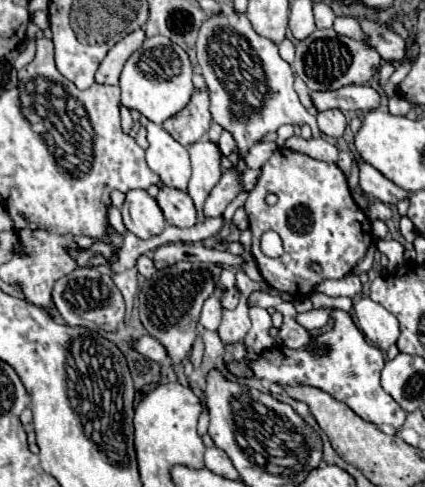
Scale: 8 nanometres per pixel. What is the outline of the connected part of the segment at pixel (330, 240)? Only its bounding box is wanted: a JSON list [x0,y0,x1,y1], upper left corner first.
[245,148,373,300]

